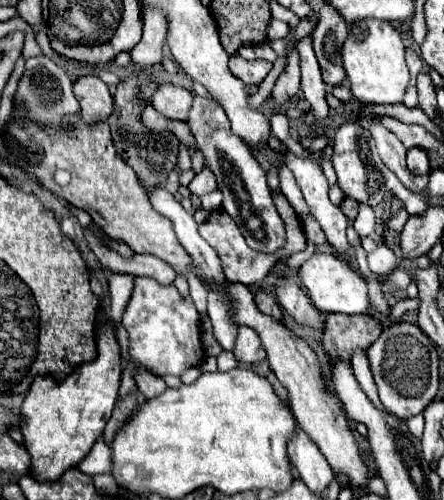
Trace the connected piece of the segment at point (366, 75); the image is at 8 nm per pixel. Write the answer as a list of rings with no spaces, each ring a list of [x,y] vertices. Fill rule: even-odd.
[[[363,19],[347,25],[347,39],[341,49],[347,79],[351,83],[351,93],[357,101],[375,105],[395,105],[403,101],[405,89],[409,85],[409,67],[405,63],[405,43],[389,21]]]

